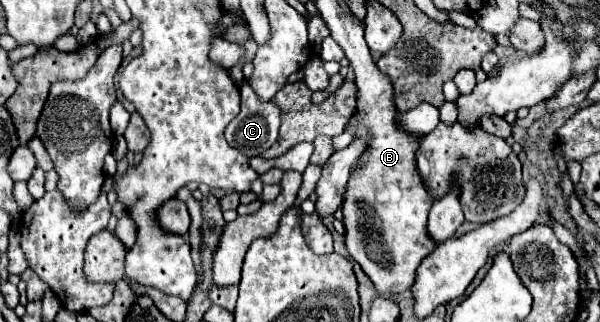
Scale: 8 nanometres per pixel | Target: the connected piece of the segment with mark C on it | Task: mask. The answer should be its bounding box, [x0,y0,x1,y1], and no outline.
[226,80,280,156]

